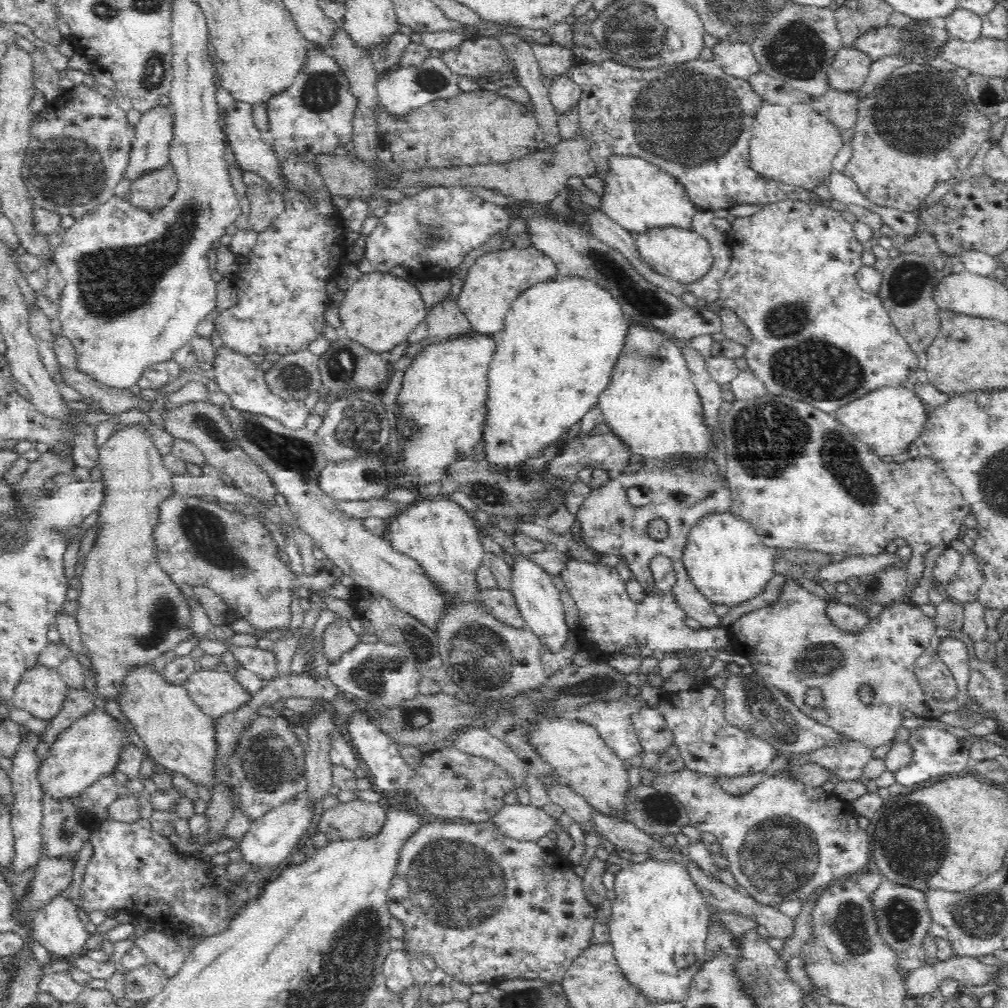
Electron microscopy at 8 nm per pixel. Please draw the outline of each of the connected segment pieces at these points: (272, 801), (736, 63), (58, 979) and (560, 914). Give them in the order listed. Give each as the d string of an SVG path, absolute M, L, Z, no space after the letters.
M258 716L250 728L240 736L237 748L227 759L227 769L232 785L243 798L244 816L250 821L261 818L273 807L285 804L298 792L307 789L306 756L309 744L305 744L288 727L284 716Z
M721 40L712 49L714 61L730 76L748 78L758 72L758 63L747 42L741 40Z
M64 971L43 973L37 986L38 992L46 992L55 998L55 1005L76 1002L83 989L82 985Z
M426 818L425 821L414 828L404 838L398 850L396 871L391 886L387 891L388 911L396 920L404 925L404 935L401 938L404 942L406 956L410 959L418 959L421 962L424 958L432 958L445 974L464 984L478 984L486 982L492 987L498 986L504 980L515 978L543 979L549 983L560 983L564 972L572 961L590 944L592 926L596 915L596 908L592 906L582 892L582 879L575 874L575 865L569 863L570 882L566 882L566 872L562 870L564 857L556 858L554 854L548 854L548 849L540 847L536 841L522 842L505 838L500 831L492 830L489 822L482 824L457 824L456 822L439 823L435 819Z

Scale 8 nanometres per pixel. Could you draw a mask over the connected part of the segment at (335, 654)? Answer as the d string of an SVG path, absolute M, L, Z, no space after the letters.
M337 616L323 634L323 654L327 660L338 660L356 646L357 636L346 618Z

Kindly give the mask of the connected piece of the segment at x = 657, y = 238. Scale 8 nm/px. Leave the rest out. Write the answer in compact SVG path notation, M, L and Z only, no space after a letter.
M667 228L666 230L650 231L648 234L636 235L635 245L642 263L656 275L662 276L662 279L674 280L686 285L699 280L701 276L709 272L713 264L708 242L693 230L682 231Z

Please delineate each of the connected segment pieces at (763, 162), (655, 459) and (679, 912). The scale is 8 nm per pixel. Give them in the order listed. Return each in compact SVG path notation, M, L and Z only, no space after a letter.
M807 101L782 105L764 102L756 112L751 145L751 167L760 174L815 189L829 180L832 160L845 145L840 128Z
M632 324L620 358L618 358L607 388L597 406L605 416L610 432L628 447L628 454L642 458L642 469L648 471L692 471L703 475L710 456L716 450L716 431L707 424L702 398L692 382L680 348L656 331Z
M650 860L623 865L623 869L616 875L615 890L611 894L612 913L608 924L611 945L620 974L636 988L641 1004L683 1003L694 974L706 959L704 942L712 917L708 912L708 903L690 878L685 868L676 863Z

